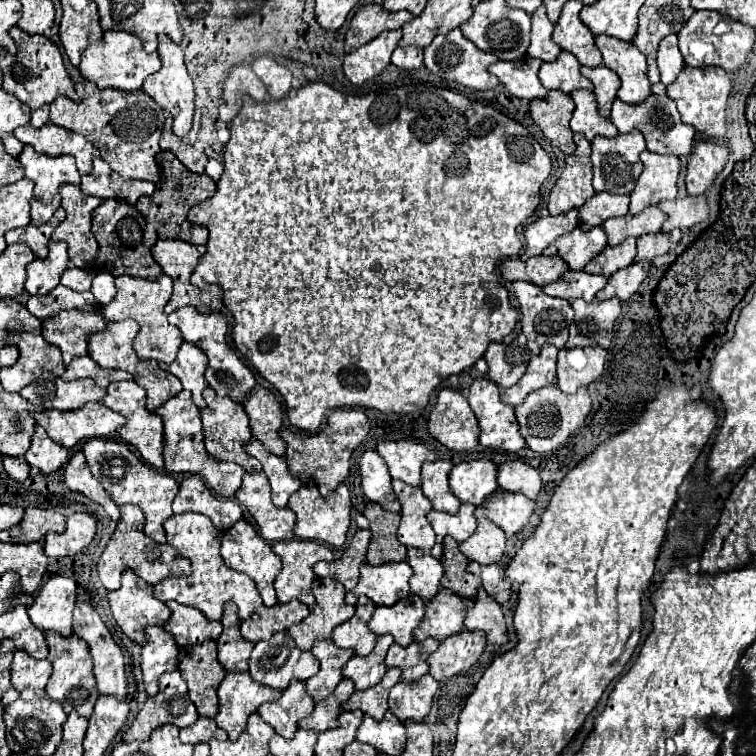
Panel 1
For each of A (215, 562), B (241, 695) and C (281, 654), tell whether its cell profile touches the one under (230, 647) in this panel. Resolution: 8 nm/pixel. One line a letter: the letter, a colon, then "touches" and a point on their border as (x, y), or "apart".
A: touches (235, 608)
B: touches (237, 672)
C: touches (249, 657)

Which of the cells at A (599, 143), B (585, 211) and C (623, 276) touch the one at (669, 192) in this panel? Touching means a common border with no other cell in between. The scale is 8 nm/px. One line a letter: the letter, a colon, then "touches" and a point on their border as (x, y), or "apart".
A: touches (640, 172)
B: touches (629, 203)
C: apart

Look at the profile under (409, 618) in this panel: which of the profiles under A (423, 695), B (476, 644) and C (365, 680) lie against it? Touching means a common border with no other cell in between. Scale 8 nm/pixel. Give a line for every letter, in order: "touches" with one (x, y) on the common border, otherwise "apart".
A: apart
B: apart
C: touches (388, 634)

